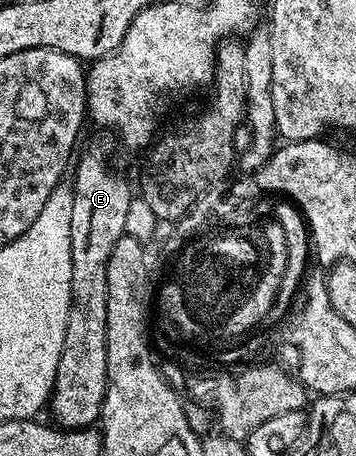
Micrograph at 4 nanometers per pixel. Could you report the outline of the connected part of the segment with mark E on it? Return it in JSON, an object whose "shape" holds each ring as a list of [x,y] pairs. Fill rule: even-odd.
{"shape":[[[85,152],[76,161],[77,173],[71,176],[71,310],[67,318],[67,338],[53,383],[51,409],[56,423],[65,430],[96,425],[109,385],[107,362],[107,264],[115,242],[126,235],[129,207],[135,192],[109,165],[101,152]]]}

